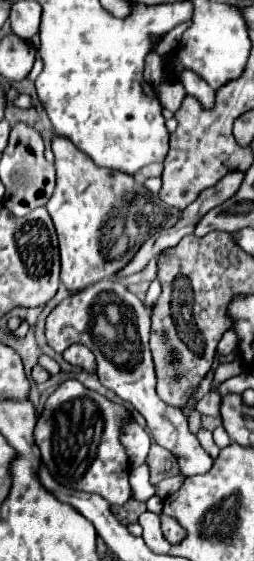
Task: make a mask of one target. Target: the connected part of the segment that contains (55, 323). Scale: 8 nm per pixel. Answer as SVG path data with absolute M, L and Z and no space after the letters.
M102 280L78 294L64 298L46 318L46 340L54 352L64 352L72 344L84 344L94 350L100 382L114 390L122 400L128 400L146 418L150 436L156 440L156 444L178 456L182 474L194 476L210 472L214 460L200 446L198 438L188 430L184 412L176 406L170 408L170 404L162 402L154 390L156 374L148 344L150 312L124 284Z

